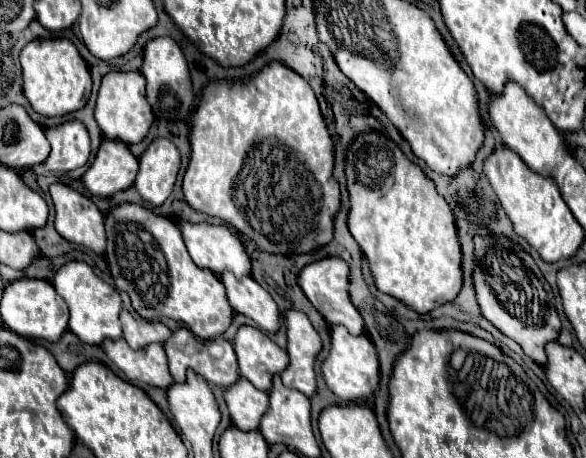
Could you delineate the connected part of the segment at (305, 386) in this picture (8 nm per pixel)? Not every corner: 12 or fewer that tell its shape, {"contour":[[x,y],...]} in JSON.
{"contour":[[285,313],[289,365],[283,385],[311,397],[321,337],[309,317]]}

